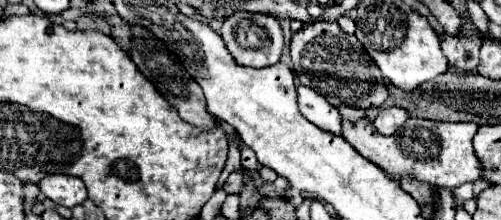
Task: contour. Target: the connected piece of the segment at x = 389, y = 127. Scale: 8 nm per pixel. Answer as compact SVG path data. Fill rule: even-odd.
M386 107L380 111L380 115L374 119L374 127L382 135L392 135L404 121L410 119L410 113L402 107Z

